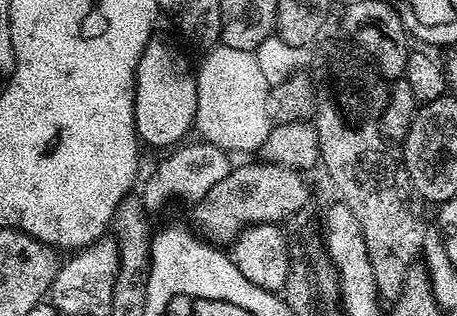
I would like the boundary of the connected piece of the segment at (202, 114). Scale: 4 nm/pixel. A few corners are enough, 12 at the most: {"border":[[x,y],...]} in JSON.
{"border":[[222,44],[195,72],[195,126],[229,154],[256,153],[271,87],[252,52]]}

